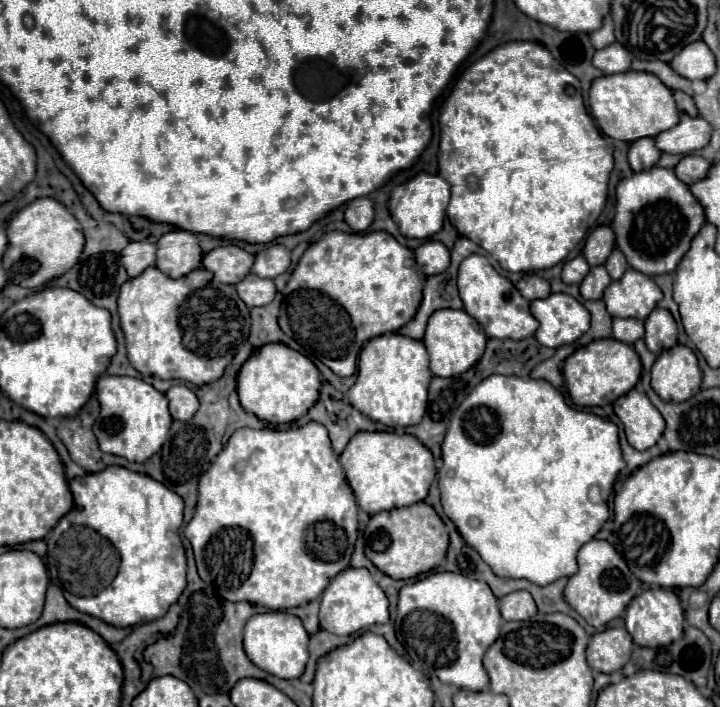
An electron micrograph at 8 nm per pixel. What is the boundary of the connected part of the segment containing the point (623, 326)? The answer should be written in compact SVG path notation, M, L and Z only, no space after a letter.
M613 318L613 338L625 342L625 344L635 344L641 336L645 334L643 322L637 318Z

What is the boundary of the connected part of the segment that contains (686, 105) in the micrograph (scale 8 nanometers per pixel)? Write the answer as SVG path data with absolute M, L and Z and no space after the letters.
M679 90L673 92L673 94L675 94L675 102L677 102L677 106L679 106L681 112L685 112L689 116L697 116L697 106L695 106L695 102L693 102L693 98L689 94L679 92Z

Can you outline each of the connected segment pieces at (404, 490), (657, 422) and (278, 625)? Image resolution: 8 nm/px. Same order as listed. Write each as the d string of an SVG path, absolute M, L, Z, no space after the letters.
M357 432L339 456L339 462L345 470L359 508L369 516L383 510L423 502L435 478L433 454L415 436L409 434Z
M637 390L623 394L615 406L615 414L625 426L627 440L637 450L647 450L657 444L665 430L665 420L649 398Z
M287 612L255 614L247 620L247 624L244 626L243 646L249 660L257 668L261 668L277 678L283 678L283 680L299 678L303 674L305 664L309 660L307 644L309 644L309 634L305 632L301 620Z

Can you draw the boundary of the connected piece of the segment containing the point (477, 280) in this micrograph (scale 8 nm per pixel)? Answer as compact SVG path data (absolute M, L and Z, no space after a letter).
M473 254L461 262L457 288L463 300L463 310L481 324L487 338L523 340L535 334L537 320L533 320L529 312L529 300L525 300L521 292L517 292L517 288L487 262L485 256Z

